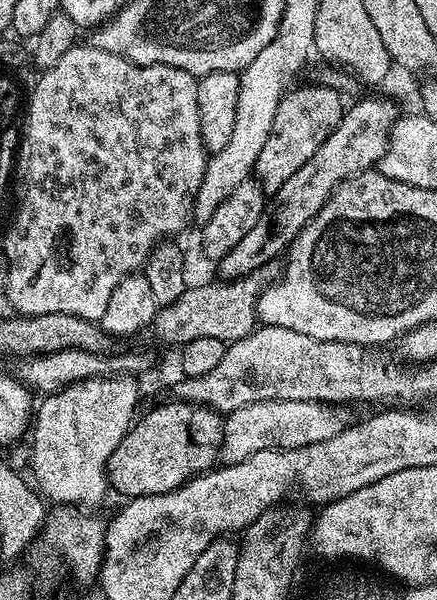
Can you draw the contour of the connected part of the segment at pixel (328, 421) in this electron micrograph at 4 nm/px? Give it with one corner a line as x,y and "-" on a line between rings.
264,400
251,402
247,406
239,406
239,410
228,413
224,417
223,434
225,443
221,446
220,459
225,464
238,464
251,454
259,454
272,448
302,448
315,442
323,442
327,438
335,438
347,427
346,409
335,404
320,404
318,400

